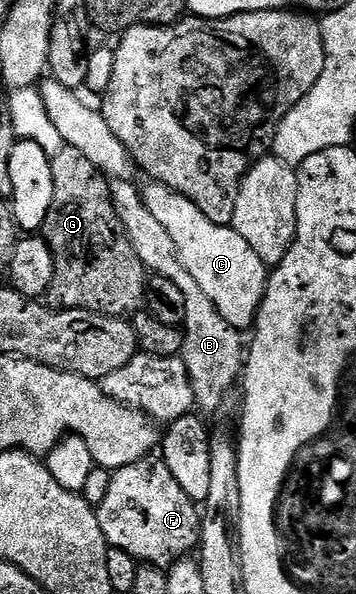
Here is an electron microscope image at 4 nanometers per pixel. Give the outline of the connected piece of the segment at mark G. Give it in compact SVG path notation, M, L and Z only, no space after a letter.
M64 147L51 158L53 203L41 236L53 251L53 283L46 300L56 310L84 309L106 317L127 317L144 308L149 274L137 259L113 207L104 174L81 151Z

